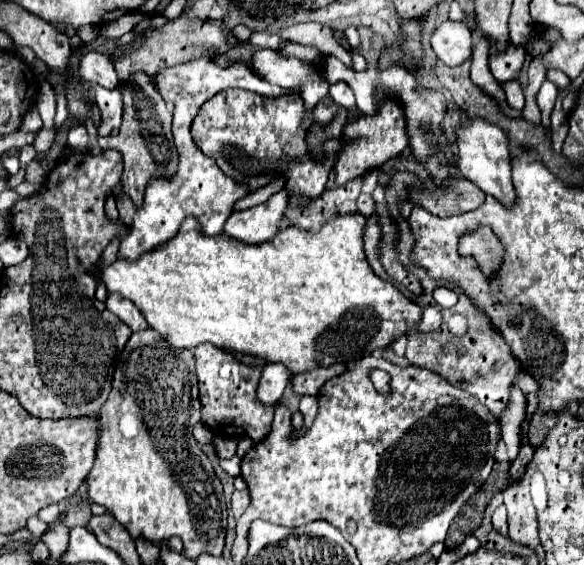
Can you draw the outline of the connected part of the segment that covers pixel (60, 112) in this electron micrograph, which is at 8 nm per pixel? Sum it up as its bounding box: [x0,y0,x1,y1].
[54,94,68,129]

